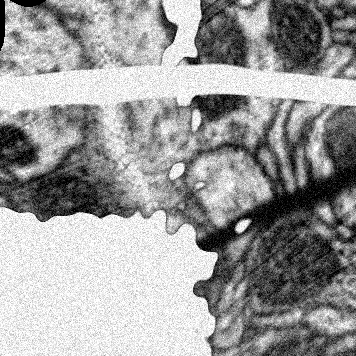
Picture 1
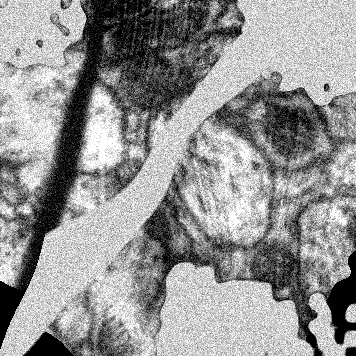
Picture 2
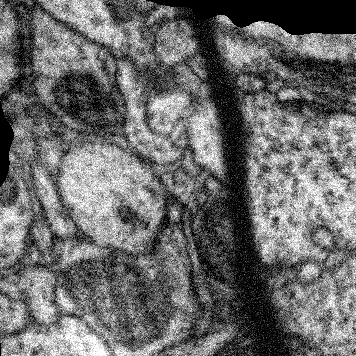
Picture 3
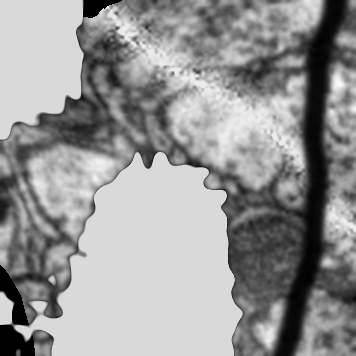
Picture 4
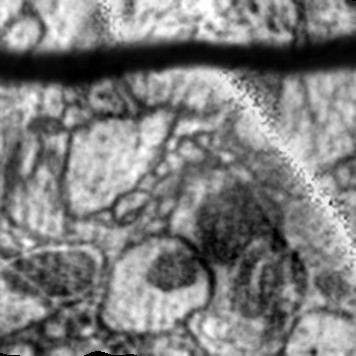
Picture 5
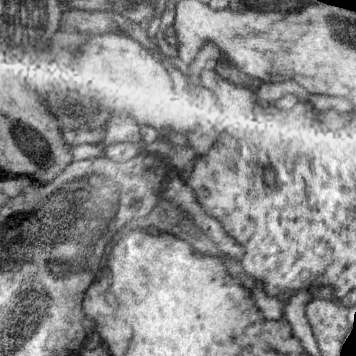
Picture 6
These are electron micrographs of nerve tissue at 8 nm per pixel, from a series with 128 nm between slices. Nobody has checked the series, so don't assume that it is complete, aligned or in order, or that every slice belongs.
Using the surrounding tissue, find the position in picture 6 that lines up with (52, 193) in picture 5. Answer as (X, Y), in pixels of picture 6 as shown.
(119, 44)

